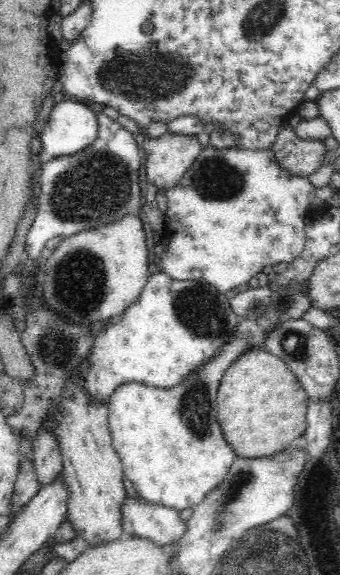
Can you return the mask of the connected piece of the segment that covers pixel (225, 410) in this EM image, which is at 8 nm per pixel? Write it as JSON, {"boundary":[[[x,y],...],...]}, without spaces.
{"boundary":[[[251,347],[224,371],[224,377],[218,387],[218,422],[222,427],[224,438],[234,447],[237,458],[252,460],[278,455],[288,450],[305,433],[308,425],[308,399],[300,380],[281,357],[272,355],[262,347]]]}

